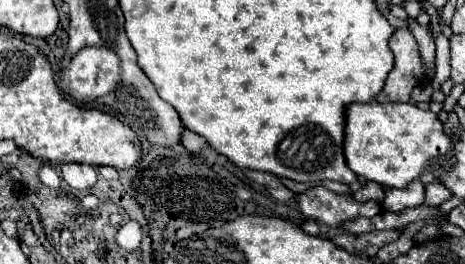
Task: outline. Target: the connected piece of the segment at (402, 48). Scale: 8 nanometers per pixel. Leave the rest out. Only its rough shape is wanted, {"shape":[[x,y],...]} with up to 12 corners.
{"shape":[[407,29],[389,41],[395,55],[379,103],[407,103],[423,79],[417,41]]}

